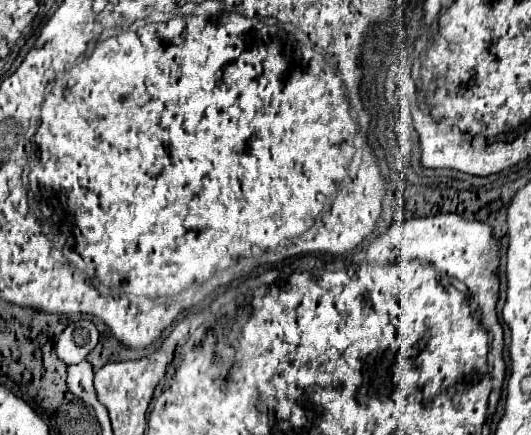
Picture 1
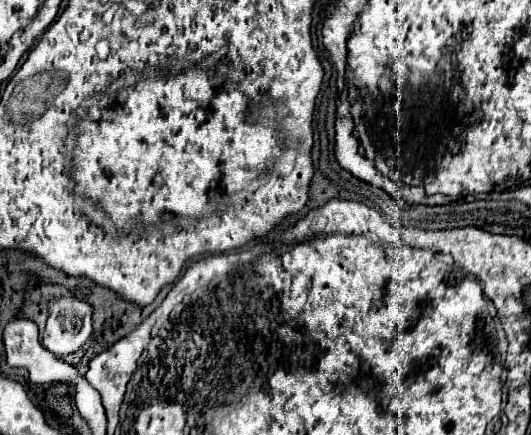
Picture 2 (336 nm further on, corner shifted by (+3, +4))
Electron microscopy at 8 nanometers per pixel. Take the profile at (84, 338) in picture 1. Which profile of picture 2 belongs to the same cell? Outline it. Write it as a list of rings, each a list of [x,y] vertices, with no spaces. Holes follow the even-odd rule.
[[[58,296],[48,304],[42,344],[56,356],[76,352],[92,334],[92,306],[74,296]]]

